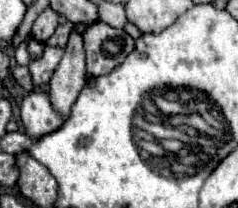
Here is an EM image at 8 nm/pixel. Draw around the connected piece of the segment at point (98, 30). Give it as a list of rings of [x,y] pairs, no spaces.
[[[102,21],[86,27],[82,39],[86,51],[86,71],[94,77],[108,75],[112,69],[122,65],[134,49],[134,39],[124,29],[114,29]]]

